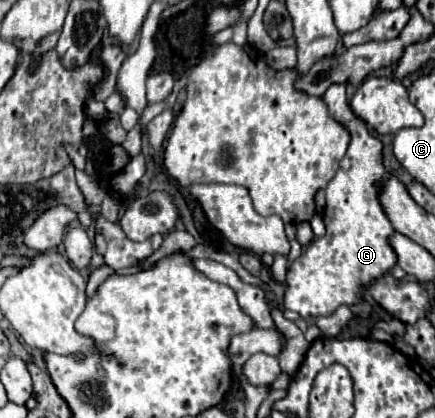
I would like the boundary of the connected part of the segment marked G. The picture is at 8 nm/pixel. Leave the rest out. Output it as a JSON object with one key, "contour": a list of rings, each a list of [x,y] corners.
{"contour":[[[332,84],[322,94],[322,100],[330,116],[350,132],[350,146],[336,176],[326,186],[326,234],[312,240],[288,266],[284,308],[298,312],[302,318],[330,316],[338,306],[362,304],[370,282],[384,278],[392,272],[392,266],[396,266],[396,252],[390,246],[394,228],[380,202],[380,182],[388,178],[382,164],[382,142],[378,136],[372,136],[368,126],[350,110],[344,84]]]}

